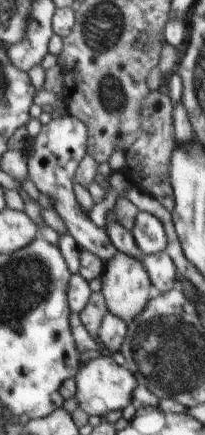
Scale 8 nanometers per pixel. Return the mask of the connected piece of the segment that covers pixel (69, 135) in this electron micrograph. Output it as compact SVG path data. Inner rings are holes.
M68 114L53 117L48 124L42 126L38 136L32 139L34 139L33 151L29 153L26 148L23 151L26 155L27 177L34 182L34 186L38 188L40 194L44 194L52 200L53 206L50 209L54 210L59 220L66 224L67 234L78 244L80 249L96 254L103 263L108 262L110 258L114 258L117 249L110 242L104 227L98 228L89 216L84 214L76 200L73 188L76 168L86 156L86 142L88 142L86 126Z

